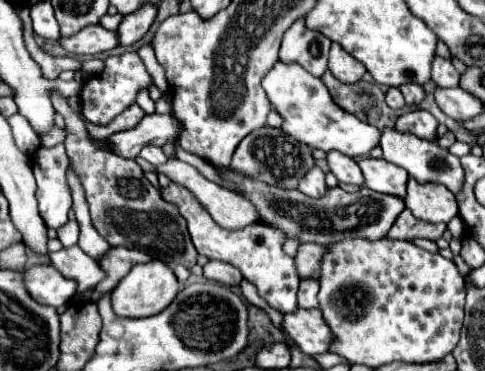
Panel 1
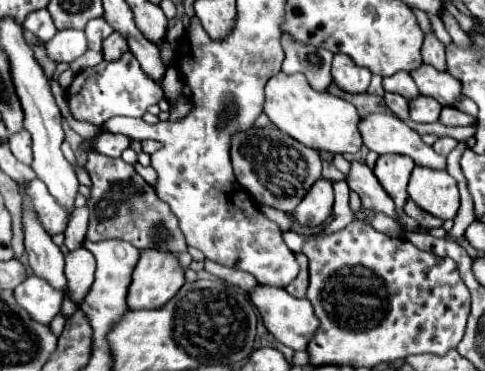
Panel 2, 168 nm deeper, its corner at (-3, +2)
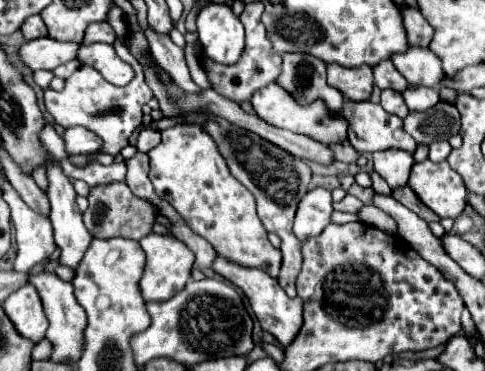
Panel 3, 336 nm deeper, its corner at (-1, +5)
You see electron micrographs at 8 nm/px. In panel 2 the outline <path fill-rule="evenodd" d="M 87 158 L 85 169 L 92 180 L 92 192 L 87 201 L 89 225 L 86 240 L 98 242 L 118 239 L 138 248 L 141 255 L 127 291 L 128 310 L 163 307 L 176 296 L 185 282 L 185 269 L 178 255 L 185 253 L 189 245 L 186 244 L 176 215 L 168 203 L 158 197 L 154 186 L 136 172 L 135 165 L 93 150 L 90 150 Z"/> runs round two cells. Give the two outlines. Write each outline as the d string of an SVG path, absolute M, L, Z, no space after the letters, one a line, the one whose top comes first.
M96 151L88 153L85 169L92 180L92 192L87 201L89 225L86 240L98 242L118 239L134 245L141 252L149 249L185 253L188 246L172 210L158 197L154 186L136 172L135 165L121 158L107 157Z
M149 249L141 252L127 291L128 310L158 309L169 303L170 299L176 296L185 282L185 269L178 258L177 255L173 255L169 251L159 251L159 249Z

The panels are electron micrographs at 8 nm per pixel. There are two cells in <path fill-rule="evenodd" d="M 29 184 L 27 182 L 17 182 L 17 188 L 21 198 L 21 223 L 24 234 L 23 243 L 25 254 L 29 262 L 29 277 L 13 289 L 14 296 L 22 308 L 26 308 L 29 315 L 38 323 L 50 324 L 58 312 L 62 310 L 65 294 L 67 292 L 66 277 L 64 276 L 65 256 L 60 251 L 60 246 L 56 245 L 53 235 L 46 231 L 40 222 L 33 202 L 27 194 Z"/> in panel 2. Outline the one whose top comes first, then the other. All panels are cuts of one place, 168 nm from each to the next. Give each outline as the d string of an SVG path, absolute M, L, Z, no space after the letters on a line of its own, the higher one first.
M17 182L21 198L21 223L25 254L29 262L28 269L37 277L46 279L52 287L62 289L66 293L65 256L60 251L60 246L54 243L53 235L50 235L40 222L33 202L27 194L28 186L27 182Z
M29 273L29 277L13 289L14 296L22 308L38 323L50 324L58 312L62 310L65 292L52 287L46 279Z

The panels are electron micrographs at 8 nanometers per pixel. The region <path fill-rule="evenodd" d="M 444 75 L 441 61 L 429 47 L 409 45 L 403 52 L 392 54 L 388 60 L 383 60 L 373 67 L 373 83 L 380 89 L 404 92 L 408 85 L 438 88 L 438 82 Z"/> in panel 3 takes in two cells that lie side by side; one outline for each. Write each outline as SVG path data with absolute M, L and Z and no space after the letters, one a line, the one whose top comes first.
M409 45L407 50L392 54L389 60L408 85L438 88L438 82L444 75L440 58L429 47Z
M389 59L373 67L373 83L380 89L396 90L400 93L408 88L408 82Z

